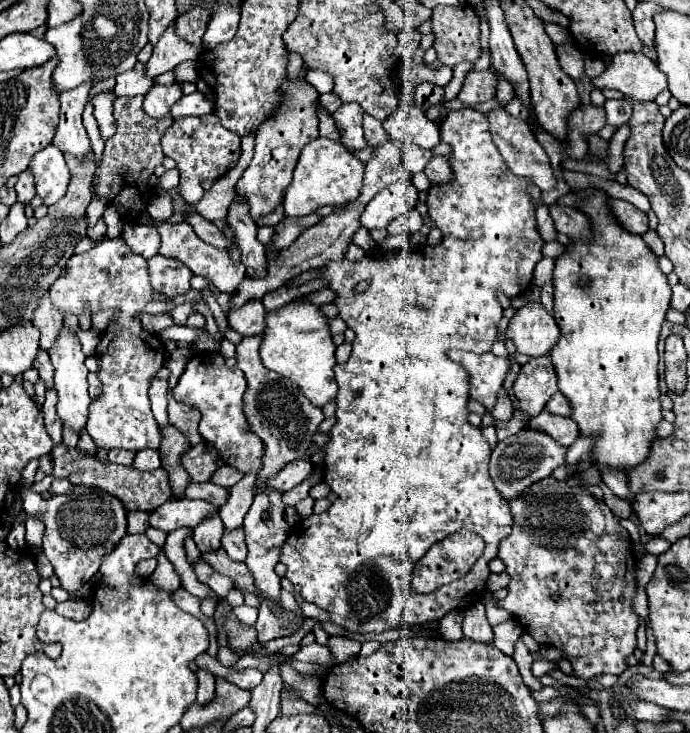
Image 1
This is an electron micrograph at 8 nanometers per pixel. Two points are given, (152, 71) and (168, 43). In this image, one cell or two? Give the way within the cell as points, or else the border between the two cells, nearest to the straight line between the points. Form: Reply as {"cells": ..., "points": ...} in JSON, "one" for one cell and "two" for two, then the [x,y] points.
{"cells":"one","points":[[167,60]]}

